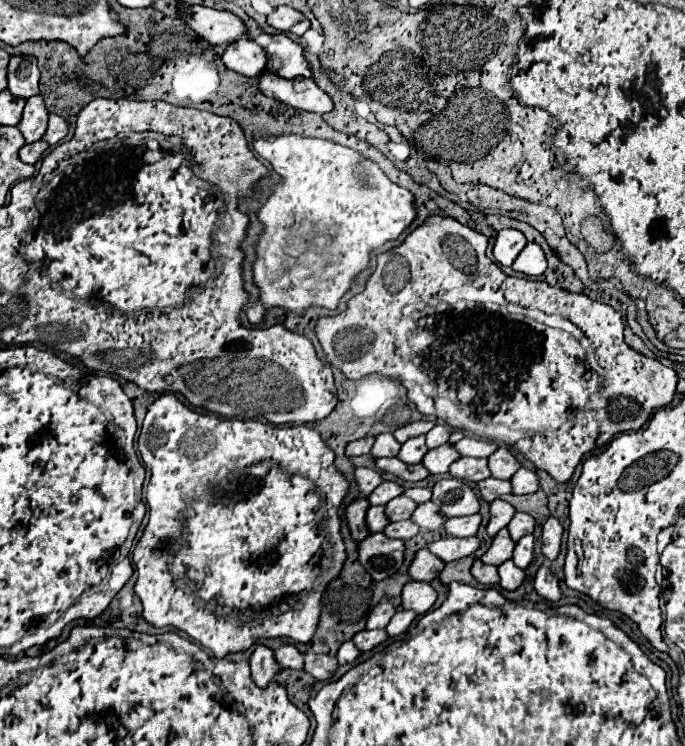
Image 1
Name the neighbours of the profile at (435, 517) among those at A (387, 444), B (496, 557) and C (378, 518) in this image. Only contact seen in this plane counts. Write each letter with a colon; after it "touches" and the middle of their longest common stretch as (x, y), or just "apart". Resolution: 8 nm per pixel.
A: apart
B: apart
C: apart

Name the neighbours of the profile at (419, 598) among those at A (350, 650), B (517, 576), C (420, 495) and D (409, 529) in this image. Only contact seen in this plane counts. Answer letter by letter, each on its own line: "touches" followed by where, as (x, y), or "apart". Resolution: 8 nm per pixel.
A: apart
B: apart
C: apart
D: apart

